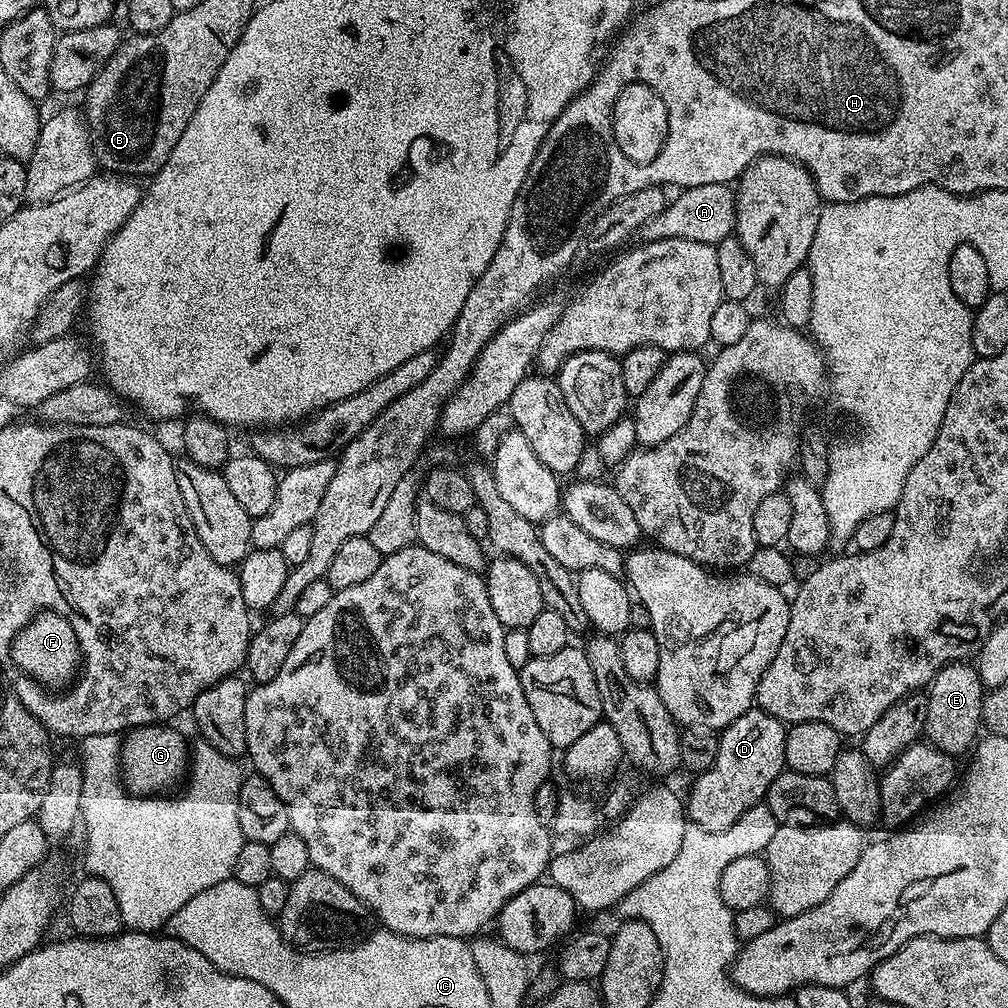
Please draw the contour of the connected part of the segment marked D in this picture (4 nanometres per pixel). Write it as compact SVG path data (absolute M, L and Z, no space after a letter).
M758 706L749 708L742 718L730 722L730 726L719 733L718 754L714 758L712 767L706 772L699 773L692 784L692 789L686 796L687 819L693 824L697 824L702 830L717 832L726 830L726 826L734 826L746 810L750 810L754 805L761 803L768 795L768 788L778 778L780 773L785 771L784 762L784 733L785 725L778 718L766 714Z

